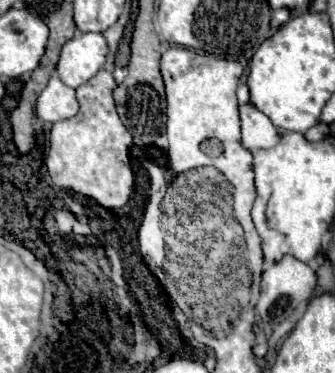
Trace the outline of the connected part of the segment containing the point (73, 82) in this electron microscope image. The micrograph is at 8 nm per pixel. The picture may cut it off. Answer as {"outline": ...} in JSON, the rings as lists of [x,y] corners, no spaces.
{"outline":[[[78,34],[64,44],[56,72],[66,86],[78,88],[104,66],[106,54],[108,44],[102,34]]]}

